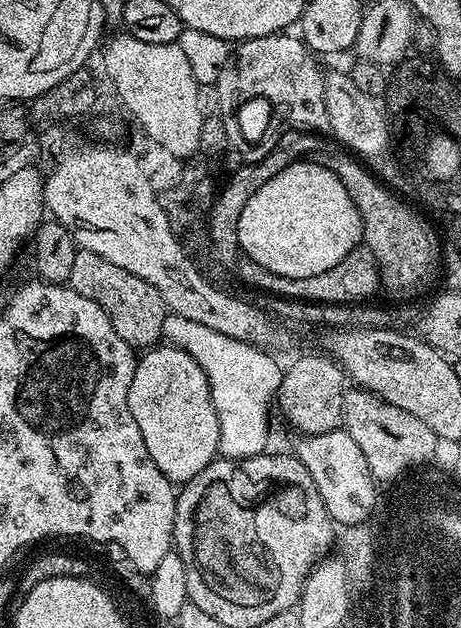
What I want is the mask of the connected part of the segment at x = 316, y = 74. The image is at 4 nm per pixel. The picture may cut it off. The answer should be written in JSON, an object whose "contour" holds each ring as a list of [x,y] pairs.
{"contour":[[[276,34],[273,36],[258,36],[252,40],[242,41],[234,49],[233,59],[219,75],[219,83],[214,85],[213,92],[219,95],[218,115],[224,118],[234,117],[246,100],[266,100],[278,114],[285,114],[295,123],[299,130],[320,130],[328,127],[325,108],[324,69],[319,69],[316,57],[310,48],[303,43],[298,35]]]}

